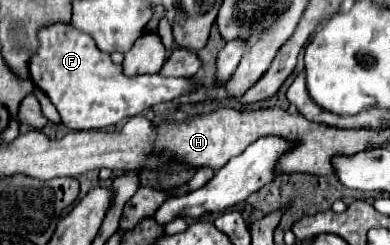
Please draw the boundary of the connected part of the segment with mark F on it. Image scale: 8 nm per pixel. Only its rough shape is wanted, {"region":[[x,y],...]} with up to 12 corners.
{"region":[[70,23],[38,31],[30,79],[74,131],[186,95],[190,79],[126,77]]}

